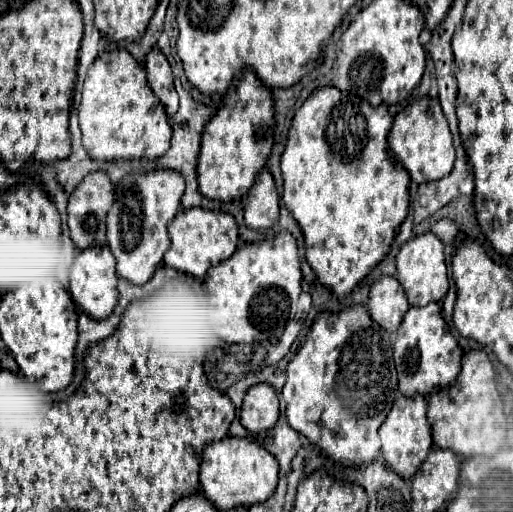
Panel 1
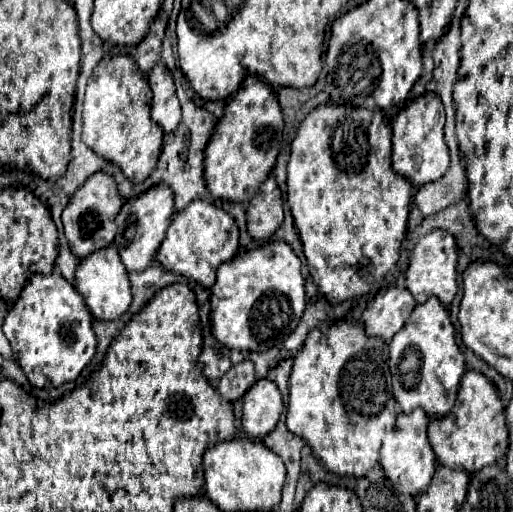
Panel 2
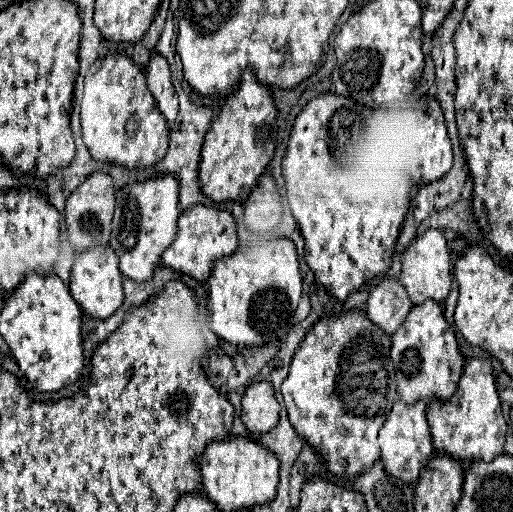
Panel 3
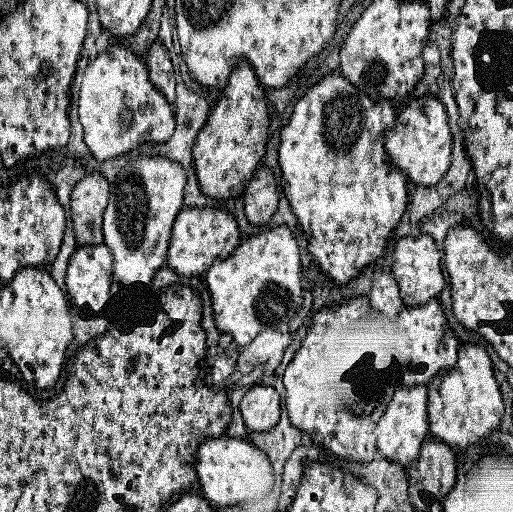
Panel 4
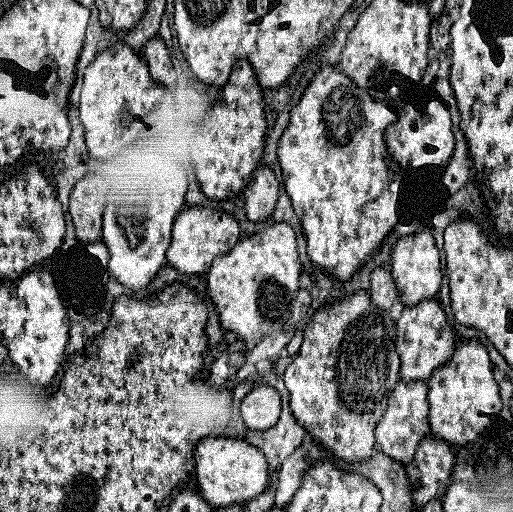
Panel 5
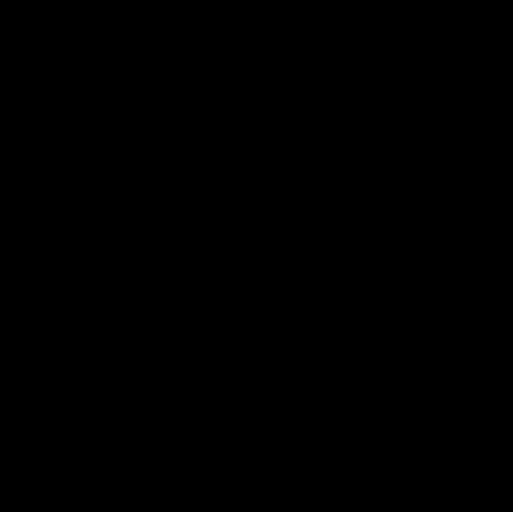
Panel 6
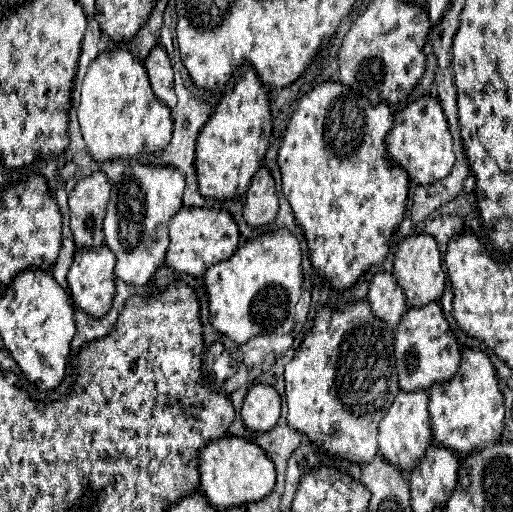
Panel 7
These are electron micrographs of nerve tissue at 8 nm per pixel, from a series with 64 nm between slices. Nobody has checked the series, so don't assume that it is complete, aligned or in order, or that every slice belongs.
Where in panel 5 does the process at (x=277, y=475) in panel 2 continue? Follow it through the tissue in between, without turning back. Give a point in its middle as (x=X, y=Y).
(x=230, y=471)

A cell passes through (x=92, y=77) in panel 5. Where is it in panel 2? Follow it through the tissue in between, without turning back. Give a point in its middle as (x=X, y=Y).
(x=118, y=126)

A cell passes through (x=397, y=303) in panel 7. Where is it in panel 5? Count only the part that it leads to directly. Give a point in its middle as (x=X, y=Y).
(x=383, y=290)

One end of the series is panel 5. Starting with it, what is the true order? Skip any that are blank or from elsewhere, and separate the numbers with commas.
5, 4, 7, 1, 3, 2

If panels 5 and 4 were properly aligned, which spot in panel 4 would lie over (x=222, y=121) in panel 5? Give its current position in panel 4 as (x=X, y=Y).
(x=222, y=121)

